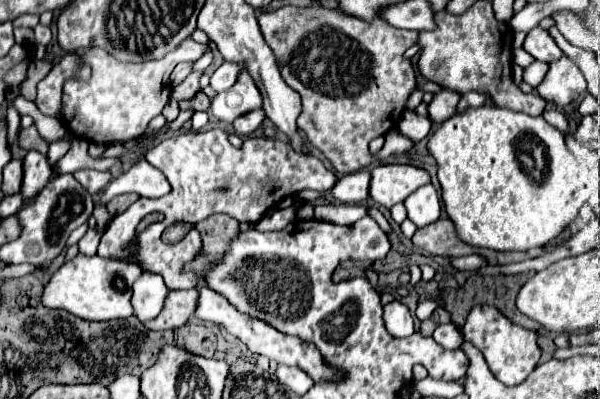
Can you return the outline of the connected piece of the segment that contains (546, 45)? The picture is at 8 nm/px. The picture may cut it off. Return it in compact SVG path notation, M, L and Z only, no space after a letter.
M540 26L532 28L526 34L526 40L522 44L522 48L536 60L542 62L554 62L556 58L562 56L562 50L556 46L556 42L552 40L552 36L548 34L548 30L542 30Z

